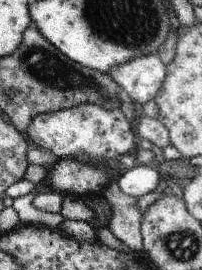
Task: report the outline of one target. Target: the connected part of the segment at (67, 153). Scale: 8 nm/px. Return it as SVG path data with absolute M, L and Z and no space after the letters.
M92 103L39 114L33 118L25 136L32 146L49 149L59 159L89 155L100 163L106 163L116 161L119 155L132 154L138 148L134 125L125 118L121 108L109 109Z

